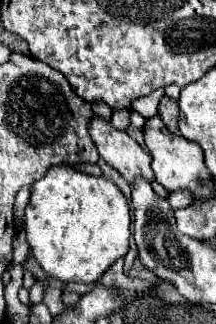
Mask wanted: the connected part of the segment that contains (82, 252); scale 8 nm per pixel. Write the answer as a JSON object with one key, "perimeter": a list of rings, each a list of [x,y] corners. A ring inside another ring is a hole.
{"perimeter":[[[54,165],[46,171],[46,175],[42,179],[38,179],[34,185],[32,185],[32,195],[30,195],[30,201],[26,205],[26,223],[24,223],[24,231],[26,231],[26,239],[28,239],[28,245],[32,249],[32,255],[34,259],[40,263],[40,267],[50,275],[50,277],[56,277],[64,283],[94,283],[98,281],[106,271],[108,267],[118,259],[118,257],[124,257],[126,251],[128,251],[128,237],[130,237],[130,209],[128,209],[128,201],[126,197],[122,195],[122,191],[108,179],[104,177],[94,177],[94,175],[86,175],[82,171],[78,171],[76,167],[70,167],[70,165]]]}

